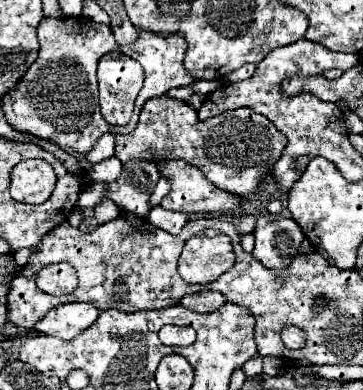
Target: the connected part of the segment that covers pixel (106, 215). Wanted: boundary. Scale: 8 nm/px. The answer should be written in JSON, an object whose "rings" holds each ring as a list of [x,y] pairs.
{"rings":[[[103,201],[103,205],[95,207],[95,217],[97,217],[97,221],[101,225],[107,223],[107,221],[111,221],[111,219],[115,219],[119,213],[121,213],[121,209],[117,205],[111,205],[109,201]]]}

